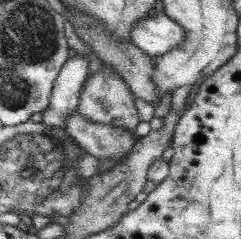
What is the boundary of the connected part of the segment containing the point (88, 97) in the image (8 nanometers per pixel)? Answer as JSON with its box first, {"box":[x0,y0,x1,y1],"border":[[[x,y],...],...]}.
{"box":[75,63,140,134],"border":[[[101,63],[100,72],[87,76],[87,81],[83,83],[75,113],[81,115],[81,118],[89,119],[91,122],[107,124],[107,126],[113,126],[113,128],[123,128],[131,134],[134,134],[135,126],[140,121],[137,118],[137,112],[135,112],[130,87],[124,82],[122,76],[115,72],[114,67],[103,65],[103,63]]]}

